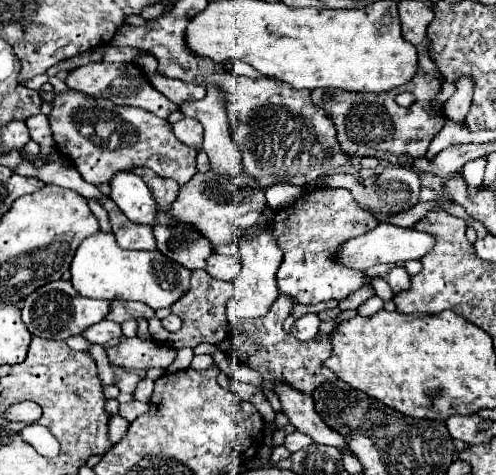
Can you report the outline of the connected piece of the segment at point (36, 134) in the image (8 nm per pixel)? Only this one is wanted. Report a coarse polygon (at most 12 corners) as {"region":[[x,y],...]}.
{"region":[[46,115],[28,117],[32,141],[40,145],[40,155],[56,151]]}

